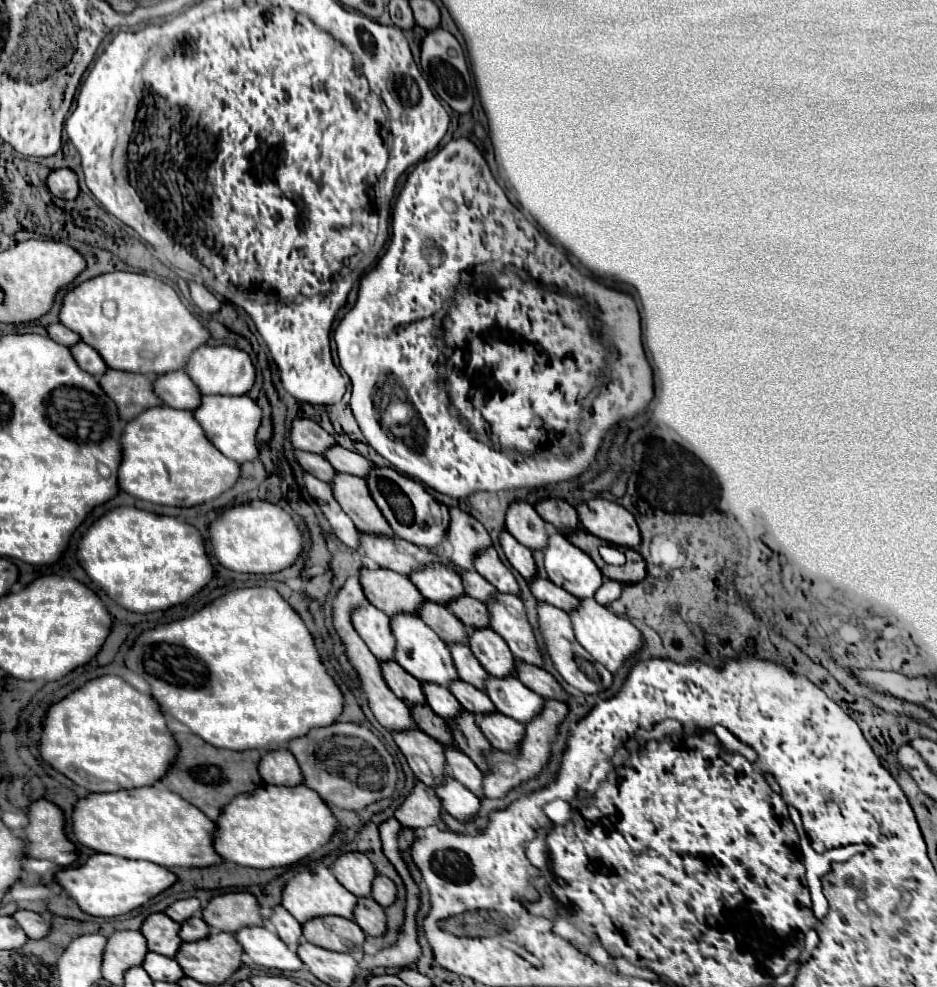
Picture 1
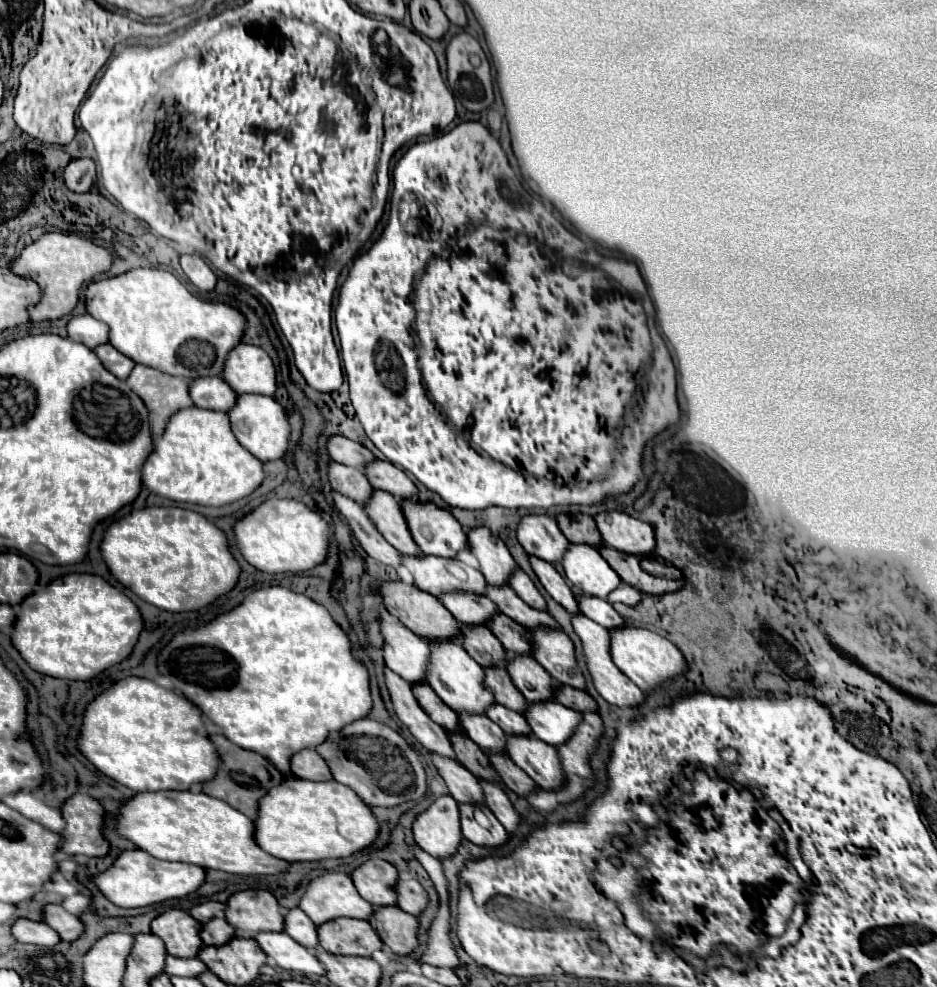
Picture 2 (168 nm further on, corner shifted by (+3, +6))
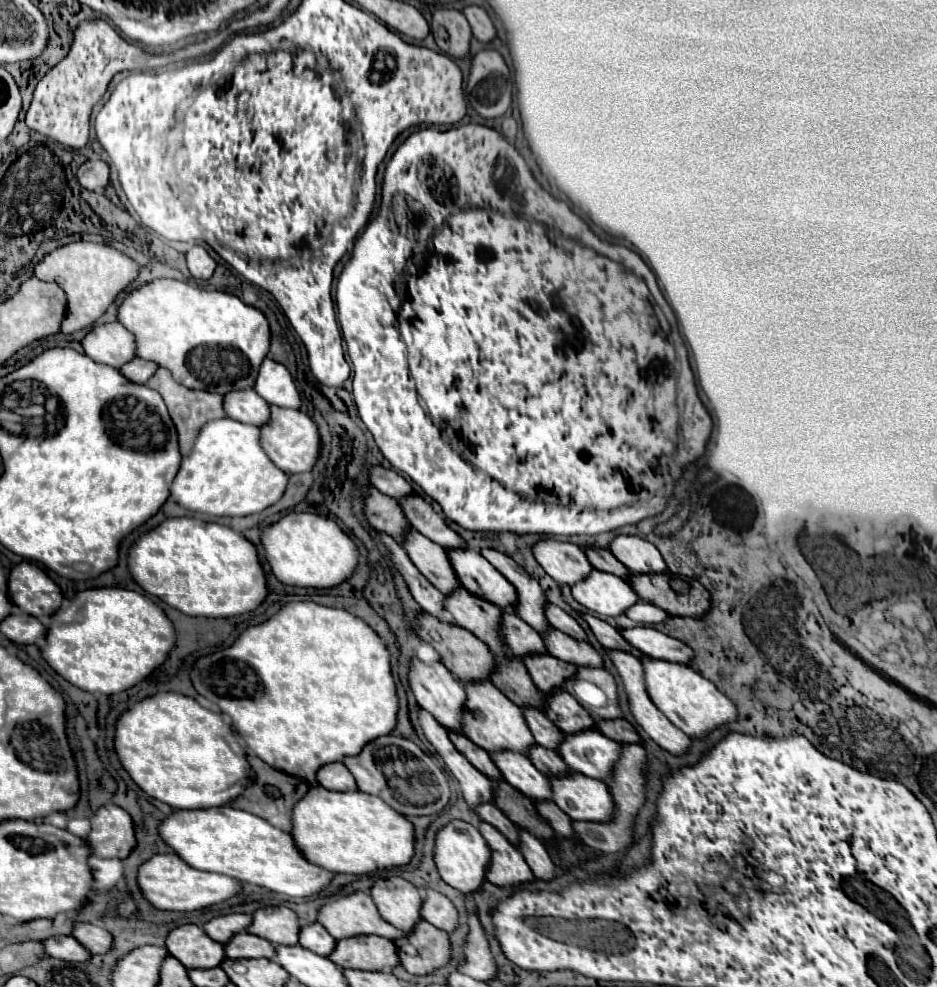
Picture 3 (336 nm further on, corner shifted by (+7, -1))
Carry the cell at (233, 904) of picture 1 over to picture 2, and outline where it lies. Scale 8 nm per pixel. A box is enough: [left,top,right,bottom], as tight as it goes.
[224,889,284,931]

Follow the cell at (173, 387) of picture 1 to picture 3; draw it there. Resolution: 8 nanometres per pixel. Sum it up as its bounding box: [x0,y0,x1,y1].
[224,390,270,426]

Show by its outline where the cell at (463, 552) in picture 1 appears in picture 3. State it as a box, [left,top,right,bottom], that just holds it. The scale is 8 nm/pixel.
[480,548,552,634]

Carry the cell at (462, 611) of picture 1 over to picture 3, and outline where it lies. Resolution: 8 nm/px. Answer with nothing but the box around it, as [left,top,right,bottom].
[522,654,576,694]

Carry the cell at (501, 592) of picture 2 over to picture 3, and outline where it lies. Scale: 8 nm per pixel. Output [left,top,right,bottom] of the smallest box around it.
[544,628,604,668]

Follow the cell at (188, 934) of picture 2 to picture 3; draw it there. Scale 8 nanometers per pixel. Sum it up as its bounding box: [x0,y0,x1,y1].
[166,924,226,968]

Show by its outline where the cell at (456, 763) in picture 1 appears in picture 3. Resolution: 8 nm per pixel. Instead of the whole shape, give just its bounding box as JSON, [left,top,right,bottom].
[518,830,556,882]

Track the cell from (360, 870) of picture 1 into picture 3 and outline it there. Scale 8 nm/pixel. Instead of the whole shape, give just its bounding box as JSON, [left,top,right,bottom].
[370,876,424,934]

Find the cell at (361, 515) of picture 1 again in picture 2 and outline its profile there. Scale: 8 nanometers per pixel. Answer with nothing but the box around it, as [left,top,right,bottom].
[362,489,420,555]

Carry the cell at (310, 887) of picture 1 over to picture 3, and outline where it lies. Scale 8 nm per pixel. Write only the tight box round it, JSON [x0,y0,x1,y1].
[318,892,406,940]

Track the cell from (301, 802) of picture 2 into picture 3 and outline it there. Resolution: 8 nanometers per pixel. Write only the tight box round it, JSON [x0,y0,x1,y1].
[292,786,416,874]

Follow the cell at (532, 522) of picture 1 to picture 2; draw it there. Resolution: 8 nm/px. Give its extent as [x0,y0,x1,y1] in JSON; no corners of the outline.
[516,515,568,563]

